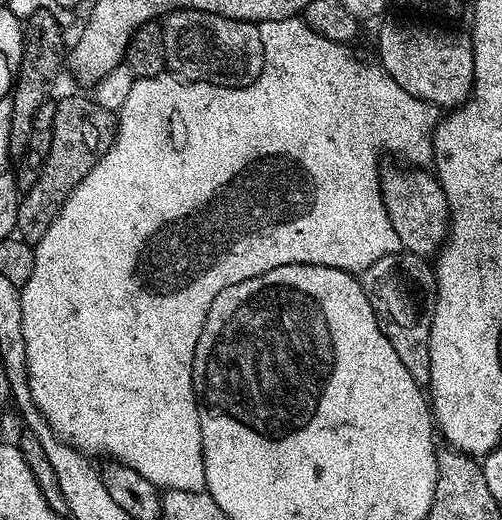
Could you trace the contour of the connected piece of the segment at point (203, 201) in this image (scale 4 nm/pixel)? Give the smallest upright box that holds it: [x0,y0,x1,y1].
[20,17,440,491]

